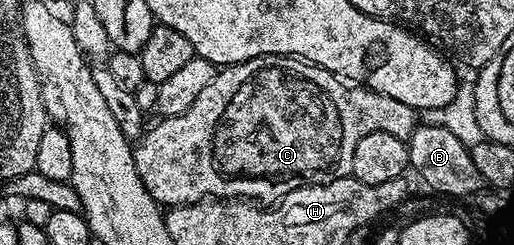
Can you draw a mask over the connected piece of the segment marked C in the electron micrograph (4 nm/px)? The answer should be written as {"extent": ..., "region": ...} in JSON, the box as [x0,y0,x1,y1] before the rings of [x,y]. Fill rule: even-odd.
{"extent":[133,54,419,208],"region":[[[265,54],[247,62],[236,62],[233,66],[221,67],[208,84],[208,88],[204,88],[204,92],[196,96],[196,100],[183,114],[158,120],[154,130],[147,129],[142,137],[137,139],[133,147],[134,163],[144,188],[152,195],[155,202],[166,208],[188,206],[192,202],[203,200],[249,200],[255,204],[274,204],[279,201],[281,195],[289,194],[297,186],[319,186],[337,178],[347,177],[350,174],[352,152],[356,144],[364,140],[364,136],[372,132],[388,132],[388,136],[406,140],[409,139],[410,133],[414,131],[415,126],[419,125],[419,122],[419,115],[413,108],[400,100],[392,100],[392,96],[384,96],[375,90],[368,90],[362,84],[351,84],[339,78],[337,74],[328,72],[319,66],[313,66],[312,63],[297,56]]]}

